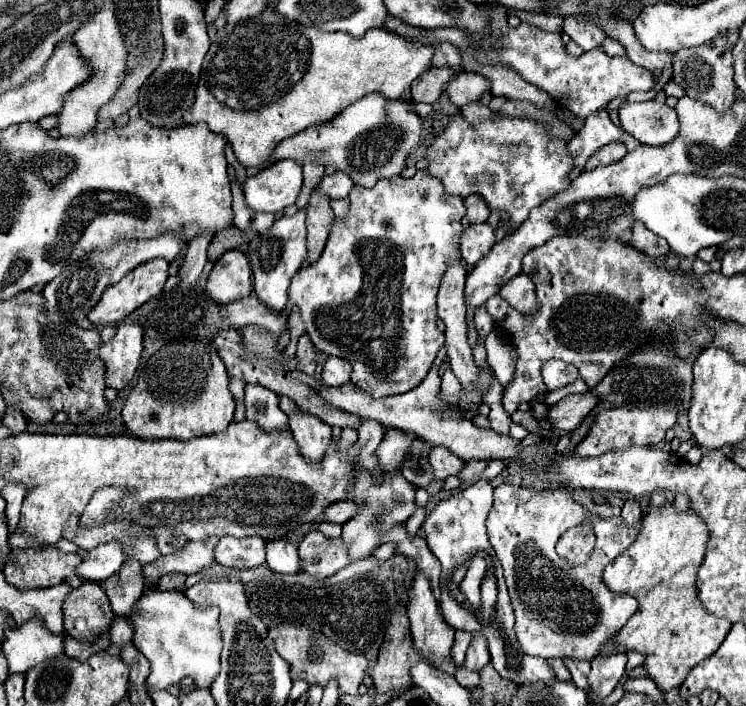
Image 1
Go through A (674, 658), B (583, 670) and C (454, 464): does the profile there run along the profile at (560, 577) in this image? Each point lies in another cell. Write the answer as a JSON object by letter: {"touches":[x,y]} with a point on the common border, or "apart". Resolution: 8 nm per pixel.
{"A":{"touches":[619,592]},"B":{"touches":[577,659]},"C":"apart"}

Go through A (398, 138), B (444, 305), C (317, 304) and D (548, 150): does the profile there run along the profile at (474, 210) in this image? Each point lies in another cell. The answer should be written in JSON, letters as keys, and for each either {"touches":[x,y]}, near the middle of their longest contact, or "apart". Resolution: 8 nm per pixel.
{"A":"apart","B":"apart","C":{"touches":[464,215]},"D":{"touches":[482,198]}}

